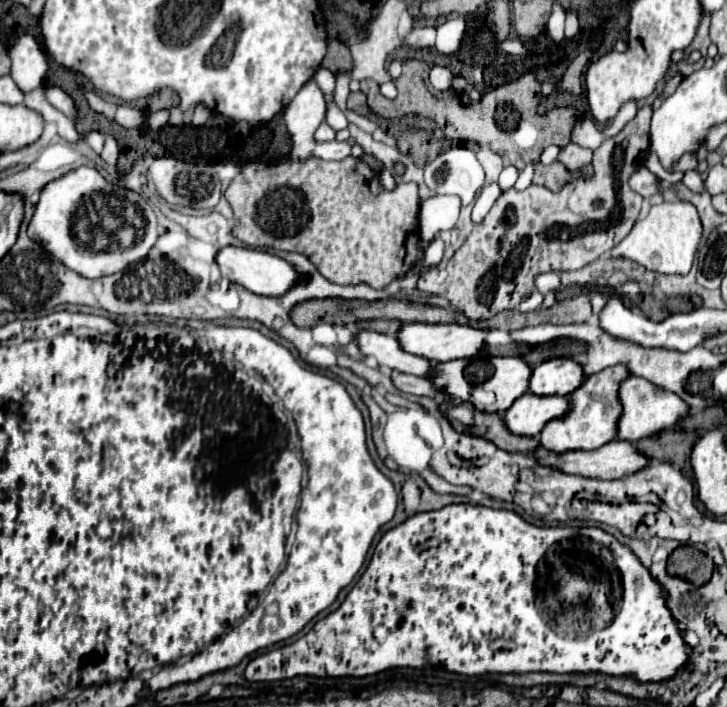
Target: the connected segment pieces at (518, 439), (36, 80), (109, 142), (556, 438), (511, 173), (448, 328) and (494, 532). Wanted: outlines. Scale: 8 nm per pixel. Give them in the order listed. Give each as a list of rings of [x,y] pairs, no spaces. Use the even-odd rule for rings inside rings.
[[[475,413],[475,423],[465,431],[479,435],[479,437],[491,441],[493,445],[497,445],[499,449],[505,449],[511,453],[529,453],[535,447],[539,447],[539,443],[531,437],[513,435],[505,427],[501,415],[497,415],[497,413]]]
[[[21,35],[9,47],[9,57],[13,61],[11,77],[23,93],[43,87],[47,73],[47,59],[39,43],[31,35]]]
[[[107,135],[105,147],[103,147],[103,151],[101,151],[101,159],[103,159],[105,163],[109,163],[109,165],[115,165],[115,163],[117,163],[117,155],[119,155],[117,141],[115,141],[111,135]]]
[[[615,365],[587,377],[585,383],[579,389],[575,389],[575,393],[569,395],[571,409],[567,411],[567,417],[557,417],[555,421],[547,421],[547,425],[543,427],[543,433],[539,433],[539,443],[549,451],[563,453],[571,449],[581,449],[581,451],[599,449],[601,445],[615,439],[615,429],[621,415],[617,387],[627,377],[629,373],[623,365]]]
[[[505,167],[505,169],[501,171],[501,175],[499,175],[499,181],[497,181],[499,187],[501,187],[501,191],[511,189],[511,187],[515,185],[517,177],[519,177],[519,171],[517,171],[515,167]]]
[[[407,323],[399,327],[397,341],[399,347],[411,355],[423,357],[433,363],[443,363],[451,359],[469,359],[483,349],[485,331],[473,329],[469,325],[431,325],[431,323]]]
[[[447,505],[447,507],[443,507],[443,509],[437,509],[437,511],[427,511],[427,513],[417,513],[417,515],[413,515],[413,517],[409,517],[405,523],[401,523],[401,525],[397,525],[395,529],[391,529],[391,531],[387,531],[383,537],[381,537],[381,541],[379,541],[379,545],[375,547],[375,551],[373,551],[373,557],[371,557],[371,561],[369,561],[369,565],[367,565],[367,569],[365,569],[365,573],[361,575],[361,579],[359,579],[359,583],[355,583],[355,587],[349,591],[349,595],[345,597],[345,601],[341,603],[341,607],[337,609],[337,611],[333,611],[331,615],[327,615],[325,619],[321,619],[321,621],[317,621],[315,625],[313,625],[313,629],[307,633],[307,635],[303,635],[301,639],[297,639],[297,641],[293,641],[291,645],[285,645],[285,647],[279,647],[279,649],[273,649],[273,651],[267,651],[267,653],[263,653],[263,655],[259,655],[259,657],[255,657],[249,665],[247,665],[247,669],[245,669],[245,677],[249,679],[249,681],[275,681],[275,679],[287,679],[287,677],[295,677],[295,675],[313,675],[313,677],[347,677],[347,675],[351,675],[351,677],[365,677],[365,675],[375,675],[375,673],[381,673],[381,671],[385,671],[385,669],[395,669],[395,667],[423,667],[425,663],[431,663],[431,665],[439,665],[439,667],[443,667],[443,669],[447,669],[447,671],[451,671],[451,673],[461,673],[461,675],[483,675],[483,673],[527,673],[527,671],[549,671],[549,673],[605,673],[605,675],[633,675],[637,681],[643,681],[643,683],[647,683],[647,681],[663,681],[663,679],[669,679],[669,677],[673,677],[685,663],[687,663],[687,645],[685,645],[685,641],[683,641],[683,637],[681,637],[681,629],[679,629],[679,625],[677,625],[677,621],[671,617],[671,613],[669,613],[669,609],[667,609],[667,605],[665,605],[665,601],[667,601],[667,593],[661,589],[661,585],[649,575],[649,571],[639,563],[639,559],[629,551],[629,549],[625,549],[625,547],[621,547],[619,543],[617,543],[617,539],[613,539],[611,535],[607,535],[605,531],[601,531],[601,529],[595,529],[595,527],[581,527],[581,529],[577,529],[577,527],[535,527],[535,525],[531,525],[531,523],[525,523],[517,513],[513,513],[513,511],[505,511],[505,509],[489,509],[489,507],[481,507],[481,505]],[[619,573],[621,573],[621,585],[623,585],[623,603],[621,603],[621,609],[617,611],[617,615],[613,615],[613,605],[611,605],[611,599],[609,599],[609,595],[611,595],[611,589],[613,589],[613,585],[617,585],[619,583]],[[565,575],[575,575],[575,577],[579,577],[583,583],[585,583],[585,587],[587,587],[587,591],[577,591],[577,595],[571,595],[569,597],[569,593],[567,593],[567,589],[563,589],[563,581],[565,581]],[[537,591],[551,591],[551,593],[567,593],[567,595],[561,595],[561,599],[559,599],[559,603],[555,603],[555,613],[553,613],[553,627],[551,627],[551,623],[545,623],[541,617],[543,617],[543,613],[539,615],[539,611],[537,611],[537,607],[535,607],[535,601],[537,601]],[[414,607],[417,607],[417,620],[406,620],[406,612],[414,612]],[[597,619],[613,619],[613,623],[609,625],[609,627],[605,627],[605,629],[601,629],[601,631],[595,631],[597,629]]]

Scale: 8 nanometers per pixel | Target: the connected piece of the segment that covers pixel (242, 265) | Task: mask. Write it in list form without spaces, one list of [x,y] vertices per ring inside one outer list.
[[[227,245],[227,247],[219,249],[219,253],[215,257],[215,263],[217,263],[223,277],[227,277],[231,283],[241,285],[247,291],[257,293],[257,295],[281,297],[285,291],[289,291],[289,287],[293,287],[299,281],[297,273],[293,271],[293,267],[287,261],[279,259],[277,255],[269,255],[265,251],[257,251],[257,249]]]

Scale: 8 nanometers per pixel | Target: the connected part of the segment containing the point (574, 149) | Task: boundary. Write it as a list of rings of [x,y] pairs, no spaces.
[[[569,143],[567,147],[561,149],[559,161],[565,163],[569,169],[579,169],[579,167],[583,167],[583,153],[585,153],[583,147],[579,147],[575,143]]]

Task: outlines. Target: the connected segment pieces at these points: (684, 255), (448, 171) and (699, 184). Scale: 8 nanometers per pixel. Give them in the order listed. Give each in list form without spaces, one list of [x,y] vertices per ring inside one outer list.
[[[663,201],[659,205],[653,205],[647,213],[647,217],[631,229],[631,233],[611,249],[611,257],[623,257],[631,259],[639,265],[643,265],[649,271],[657,273],[689,273],[693,267],[695,253],[699,249],[703,237],[703,225],[697,215],[697,209],[687,201]]]
[[[449,149],[425,167],[425,185],[435,195],[459,195],[463,205],[471,205],[475,201],[475,195],[479,193],[479,189],[483,185],[483,177],[485,177],[483,169],[481,169],[475,153],[469,149]]]
[[[687,171],[683,177],[683,183],[693,191],[693,193],[703,193],[705,191],[705,181],[701,179],[699,173],[695,171]]]

